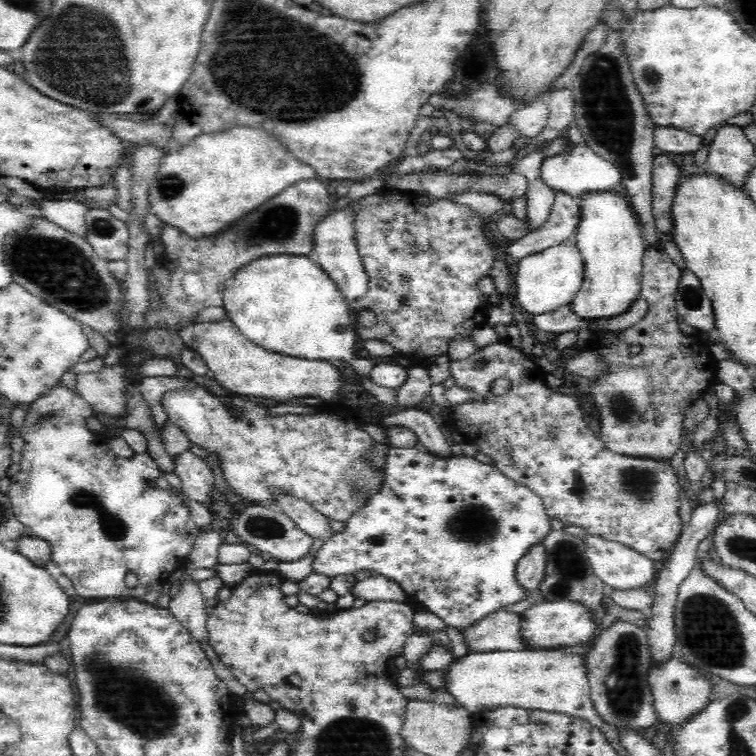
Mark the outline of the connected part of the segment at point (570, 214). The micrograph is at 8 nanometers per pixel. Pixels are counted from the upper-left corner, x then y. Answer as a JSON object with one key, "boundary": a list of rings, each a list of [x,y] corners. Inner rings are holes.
{"boundary":[[[555,190],[551,214],[542,226],[527,235],[509,241],[505,248],[508,256],[521,259],[545,248],[564,243],[578,228],[581,220],[580,201],[567,192]]]}

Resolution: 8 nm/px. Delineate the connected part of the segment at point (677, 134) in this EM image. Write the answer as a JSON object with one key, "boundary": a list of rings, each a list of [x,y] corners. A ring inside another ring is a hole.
{"boundary":[[[655,127],[654,140],[656,152],[672,154],[695,153],[704,146],[704,137],[674,127]]]}

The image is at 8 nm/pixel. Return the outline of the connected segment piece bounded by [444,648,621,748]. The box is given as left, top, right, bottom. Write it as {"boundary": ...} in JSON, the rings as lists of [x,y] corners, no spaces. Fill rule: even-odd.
{"boundary":[[[529,650],[484,652],[466,654],[453,660],[445,671],[445,687],[455,702],[466,707],[473,716],[483,709],[520,707],[530,710],[559,712],[561,715],[583,718],[600,728],[615,748],[621,738],[616,729],[604,722],[590,701],[590,687],[586,676],[587,665],[578,651]]]}

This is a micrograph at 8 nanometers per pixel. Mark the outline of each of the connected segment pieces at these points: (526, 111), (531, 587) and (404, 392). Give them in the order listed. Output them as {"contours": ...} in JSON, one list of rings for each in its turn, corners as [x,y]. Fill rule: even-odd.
{"contours":[[[[535,100],[530,107],[517,108],[510,115],[509,124],[514,124],[520,138],[534,138],[546,126],[549,114],[546,103],[543,100]]],[[[542,542],[533,544],[520,558],[517,565],[517,580],[530,594],[536,594],[545,577],[547,553]]],[[[410,365],[407,371],[406,382],[396,389],[395,404],[398,409],[414,407],[419,402],[422,402],[429,393],[431,386],[428,368],[419,365]]]]}

